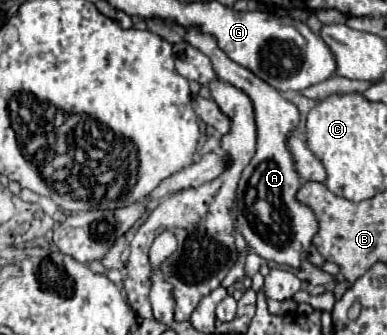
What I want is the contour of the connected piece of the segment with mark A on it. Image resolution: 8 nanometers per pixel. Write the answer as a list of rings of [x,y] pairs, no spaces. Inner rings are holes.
[[[189,28],[187,34],[185,34],[185,40],[191,46],[199,48],[205,56],[209,56],[211,64],[213,64],[213,70],[217,72],[217,78],[235,86],[235,88],[241,88],[251,98],[253,108],[255,108],[257,152],[251,158],[249,166],[243,170],[241,180],[239,180],[239,188],[237,188],[237,212],[239,212],[237,220],[241,224],[241,234],[245,236],[249,248],[257,256],[261,256],[265,260],[273,260],[277,264],[291,266],[291,268],[301,268],[301,264],[309,258],[309,248],[313,246],[313,238],[317,236],[319,224],[317,224],[315,212],[295,198],[297,190],[303,186],[303,180],[295,170],[295,160],[293,160],[293,154],[287,146],[287,140],[299,124],[297,106],[293,102],[289,102],[287,98],[283,98],[283,94],[277,88],[263,82],[251,70],[247,70],[247,68],[235,64],[233,60],[229,60],[227,54],[223,54],[223,50],[219,50],[217,42],[209,34],[201,34],[199,30]],[[255,200],[267,200],[273,206],[273,210],[281,212],[281,216],[287,222],[283,226],[279,226],[279,230],[273,230],[273,228],[265,226],[249,210],[249,206]]]

